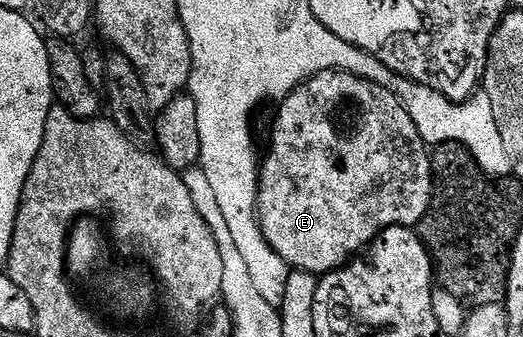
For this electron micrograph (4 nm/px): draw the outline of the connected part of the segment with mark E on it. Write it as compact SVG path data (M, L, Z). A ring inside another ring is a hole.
M329 69L317 73L311 81L305 81L277 106L278 114L274 117L274 130L270 133L270 150L264 153L260 161L258 174L258 222L264 231L264 237L276 255L284 259L284 263L291 270L300 273L325 275L334 267L345 265L347 253L354 252L358 245L362 245L367 238L374 235L375 230L383 225L393 224L396 221L412 222L415 218L424 216L428 211L431 199L434 198L434 172L430 162L431 150L427 142L422 140L416 123L412 123L412 115L402 105L402 100L384 87L372 83L363 77L351 73L342 73L338 69Z

